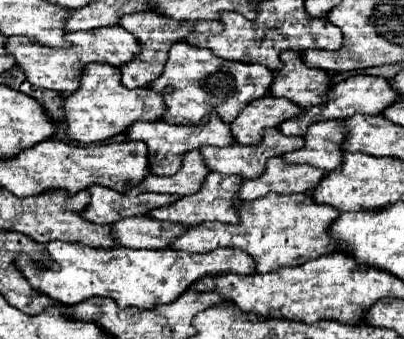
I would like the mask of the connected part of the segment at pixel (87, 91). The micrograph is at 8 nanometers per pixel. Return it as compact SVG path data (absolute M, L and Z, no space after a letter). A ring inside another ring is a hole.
M91 63L83 69L81 75L81 87L77 93L69 95L63 103L65 115L67 115L67 135L77 143L97 143L111 139L119 133L125 133L133 123L137 121L157 121L161 119L161 113L165 113L165 101L161 101L161 93L153 93L153 89L127 89L121 83L121 71L107 63Z

